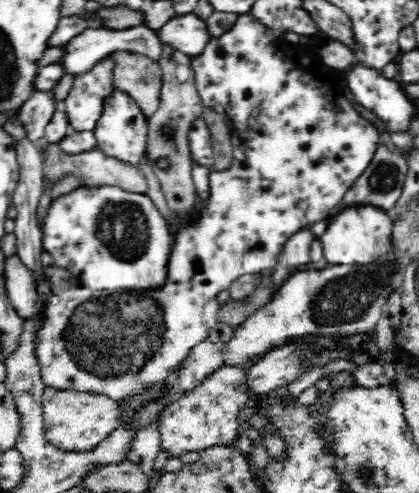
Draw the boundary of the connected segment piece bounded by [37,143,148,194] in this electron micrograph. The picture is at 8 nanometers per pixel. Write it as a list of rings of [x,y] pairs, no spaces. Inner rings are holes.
[[[50,143],[46,149],[41,149],[40,146],[37,148],[43,161],[43,176],[47,186],[52,187],[62,180],[74,179],[78,187],[120,187],[128,192],[147,192],[148,184],[139,168],[132,168],[97,148],[82,153],[66,153],[58,143]]]

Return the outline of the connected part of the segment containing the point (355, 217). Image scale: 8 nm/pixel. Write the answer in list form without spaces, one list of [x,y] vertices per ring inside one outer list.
[[[372,206],[346,208],[346,210],[342,210],[340,214],[336,214],[336,217],[330,219],[328,228],[319,240],[322,245],[323,258],[328,265],[335,267],[370,266],[388,251],[394,250],[393,222],[386,211]]]

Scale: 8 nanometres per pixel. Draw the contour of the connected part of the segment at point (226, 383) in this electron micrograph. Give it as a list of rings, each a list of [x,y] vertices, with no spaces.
[[[220,364],[214,372],[207,373],[196,388],[188,391],[177,401],[170,403],[165,418],[160,422],[161,439],[164,440],[161,444],[161,450],[169,452],[171,457],[184,457],[185,453],[235,444],[241,432],[237,419],[250,397],[246,391],[244,374],[241,365]]]

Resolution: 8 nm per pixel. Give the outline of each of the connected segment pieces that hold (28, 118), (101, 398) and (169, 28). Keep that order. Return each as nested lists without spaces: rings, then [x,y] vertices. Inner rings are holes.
[[[36,90],[24,104],[21,111],[21,124],[25,127],[27,140],[36,144],[45,136],[45,128],[63,100],[58,101],[51,90]]]
[[[45,386],[41,397],[41,410],[43,411],[44,436],[45,439],[56,448],[66,452],[92,451],[105,438],[110,436],[113,430],[119,428],[120,409],[119,403],[109,396],[102,394],[90,394],[74,389],[60,389]]]
[[[194,13],[175,15],[164,26],[154,30],[163,45],[168,45],[189,57],[202,52],[211,36],[208,35],[205,21]]]

